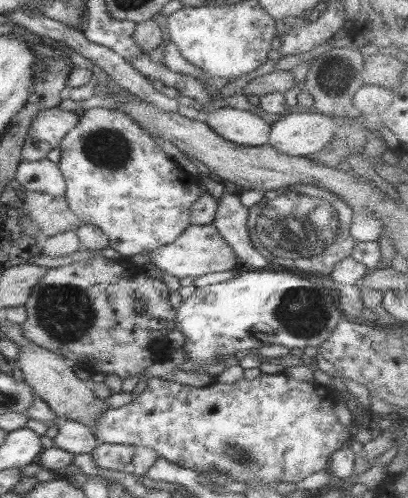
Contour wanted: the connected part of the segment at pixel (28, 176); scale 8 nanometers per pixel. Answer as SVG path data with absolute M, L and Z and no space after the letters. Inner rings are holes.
M47 157L29 161L21 159L15 172L16 185L25 191L48 193L58 199L66 193L66 183L58 165Z

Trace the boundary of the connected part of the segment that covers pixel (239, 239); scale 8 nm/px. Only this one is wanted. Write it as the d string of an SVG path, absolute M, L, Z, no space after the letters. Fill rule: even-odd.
M224 191L217 206L214 227L232 247L241 264L255 270L264 270L266 258L258 253L250 241L248 218L249 209L242 205L241 198Z

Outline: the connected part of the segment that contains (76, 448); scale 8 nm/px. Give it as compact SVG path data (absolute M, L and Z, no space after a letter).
M61 419L56 426L58 427L58 435L52 440L58 448L75 455L91 454L98 445L98 440L91 427L66 419Z

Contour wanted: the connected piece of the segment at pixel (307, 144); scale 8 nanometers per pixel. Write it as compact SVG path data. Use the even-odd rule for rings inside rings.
M293 112L285 117L281 117L271 125L269 138L270 146L273 146L278 152L290 155L311 158L319 150L326 146L331 146L332 140L339 140L336 123L331 116L322 113L299 113Z

